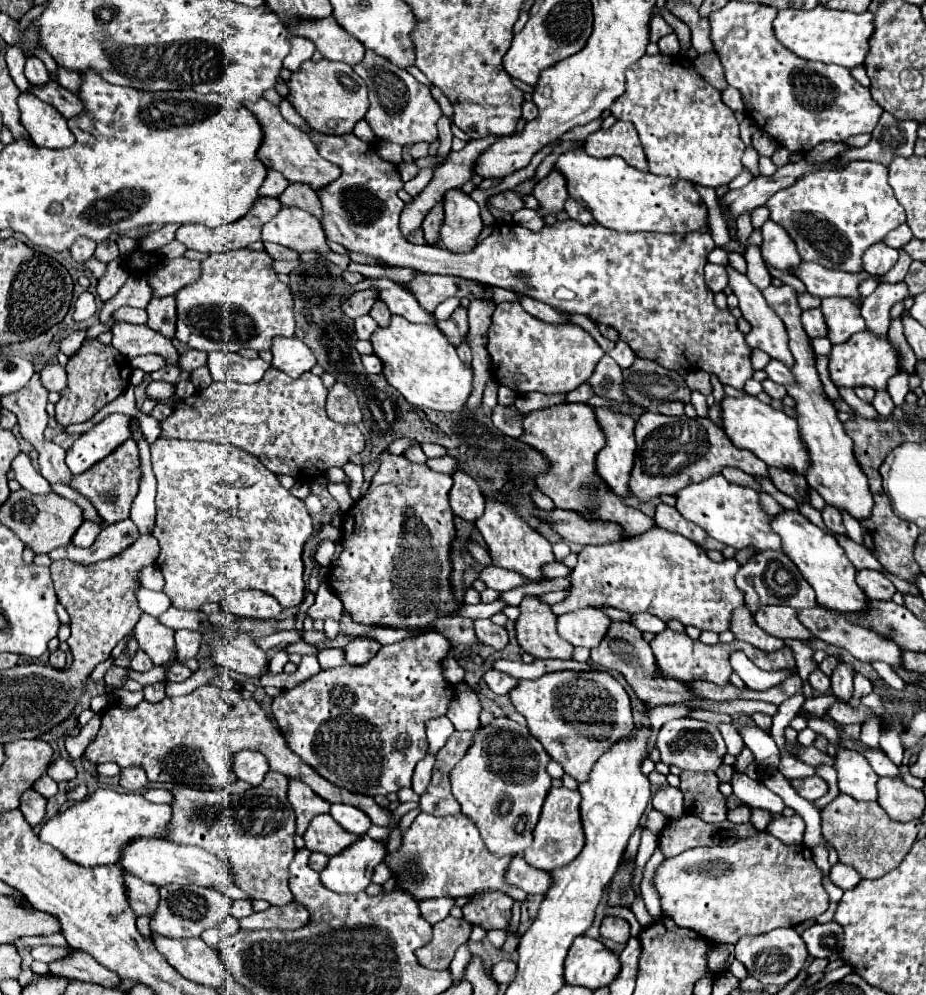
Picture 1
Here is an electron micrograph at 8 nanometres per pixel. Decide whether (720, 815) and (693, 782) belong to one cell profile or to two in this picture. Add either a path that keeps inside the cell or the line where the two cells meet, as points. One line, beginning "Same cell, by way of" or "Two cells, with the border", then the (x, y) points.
Same cell, by way of (721, 814)

